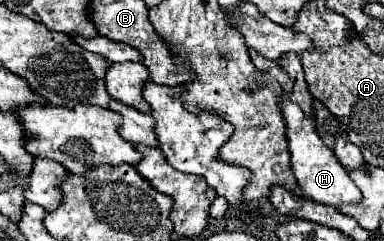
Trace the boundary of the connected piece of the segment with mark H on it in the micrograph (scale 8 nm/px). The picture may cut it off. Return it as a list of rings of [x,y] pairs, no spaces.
[[[282,99],[280,107],[282,107],[284,121],[286,121],[286,135],[288,135],[290,153],[292,153],[292,169],[294,169],[294,175],[302,189],[302,195],[316,203],[332,205],[332,207],[340,207],[346,203],[360,203],[362,195],[360,195],[358,187],[352,183],[348,171],[340,165],[336,155],[332,155],[332,151],[318,139],[314,121],[308,119],[306,115],[302,115],[300,107],[296,107],[288,99]]]

